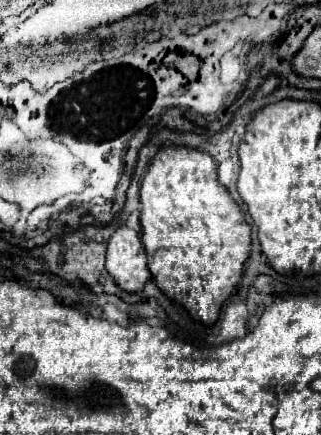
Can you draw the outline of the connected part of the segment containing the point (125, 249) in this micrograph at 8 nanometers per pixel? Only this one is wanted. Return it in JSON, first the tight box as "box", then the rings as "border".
{"box":[107,225,151,291],"border":[[[119,225],[115,229],[111,239],[107,241],[107,271],[125,291],[141,291],[145,281],[151,279],[151,273],[147,267],[147,255],[145,255],[141,237],[135,229],[129,229],[127,225]]]}

